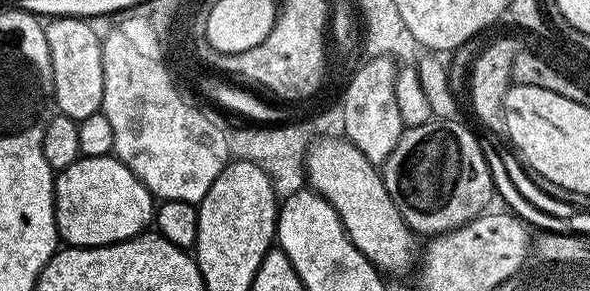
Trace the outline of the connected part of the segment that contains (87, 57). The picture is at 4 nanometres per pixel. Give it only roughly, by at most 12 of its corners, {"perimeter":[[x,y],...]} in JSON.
{"perimeter":[[81,17],[45,24],[52,103],[81,121],[104,95],[100,35]]}

